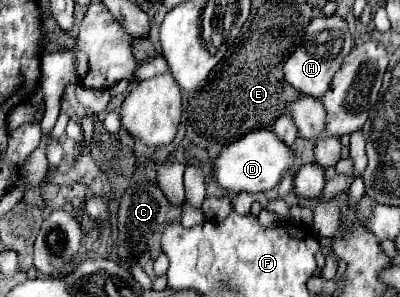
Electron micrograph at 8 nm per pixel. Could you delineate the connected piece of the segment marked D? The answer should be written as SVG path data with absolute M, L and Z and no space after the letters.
M258 129L222 147L218 157L214 159L214 181L230 195L262 193L274 189L280 183L284 173L290 169L292 161L294 161L292 151L274 135L274 131Z

